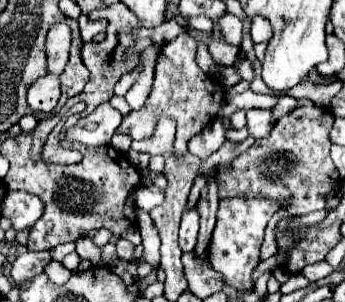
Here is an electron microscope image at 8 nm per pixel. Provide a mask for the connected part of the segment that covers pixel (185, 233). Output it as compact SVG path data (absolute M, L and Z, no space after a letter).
M198 207L186 209L184 215L182 215L182 225L180 225L180 247L182 247L182 251L192 251L194 249L198 229L200 229Z

